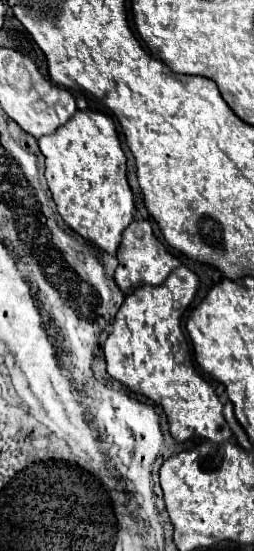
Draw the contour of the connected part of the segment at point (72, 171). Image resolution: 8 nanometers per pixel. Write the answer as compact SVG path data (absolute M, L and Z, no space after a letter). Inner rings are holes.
M76 111L58 131L38 139L46 157L46 181L64 223L108 253L116 253L122 231L134 219L134 197L126 181L126 155L110 115Z

